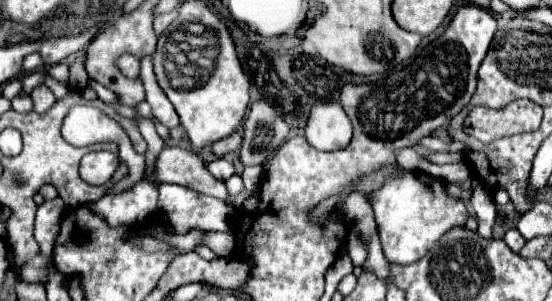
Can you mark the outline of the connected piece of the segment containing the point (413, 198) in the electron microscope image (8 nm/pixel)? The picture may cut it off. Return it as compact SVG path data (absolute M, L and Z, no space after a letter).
M415 171L389 179L381 191L373 195L371 207L375 211L383 253L399 263L413 263L421 259L447 229L455 225L463 227L467 219L465 203L459 199L449 199L441 179Z

